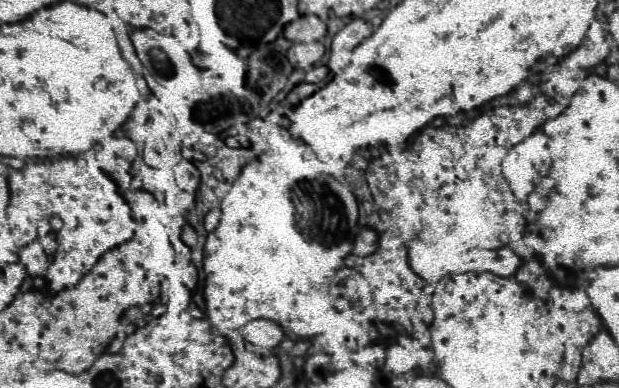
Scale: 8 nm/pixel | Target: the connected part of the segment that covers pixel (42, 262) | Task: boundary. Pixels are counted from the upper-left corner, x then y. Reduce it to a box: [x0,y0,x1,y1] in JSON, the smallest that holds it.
[19,240,49,278]

